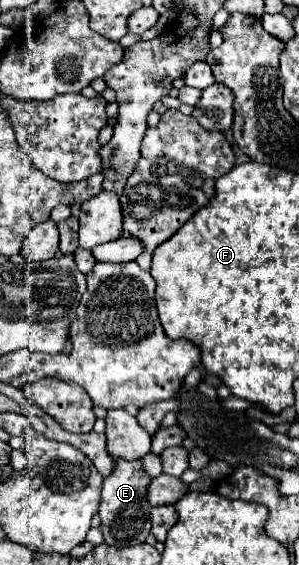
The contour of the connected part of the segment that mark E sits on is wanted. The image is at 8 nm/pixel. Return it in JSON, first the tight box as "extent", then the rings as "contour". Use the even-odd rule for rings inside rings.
{"extent":[98,459,152,547],"contour":[[[126,459],[116,461],[112,475],[104,479],[102,501],[98,509],[98,515],[102,519],[100,529],[106,545],[126,547],[126,545],[138,545],[146,541],[150,533],[150,509],[152,509],[146,499],[148,483],[150,483],[150,477],[142,471],[140,461],[126,461]]]}

